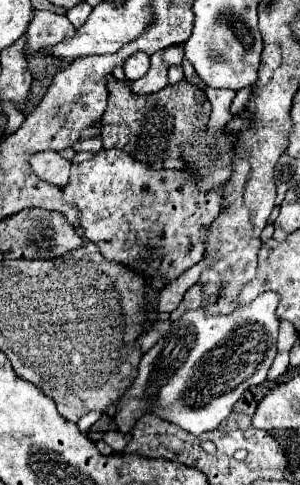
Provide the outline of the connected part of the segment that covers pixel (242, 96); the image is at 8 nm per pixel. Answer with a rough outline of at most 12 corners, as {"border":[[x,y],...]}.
{"border":[[250,88],[236,92],[230,112],[236,116],[250,100]]}

